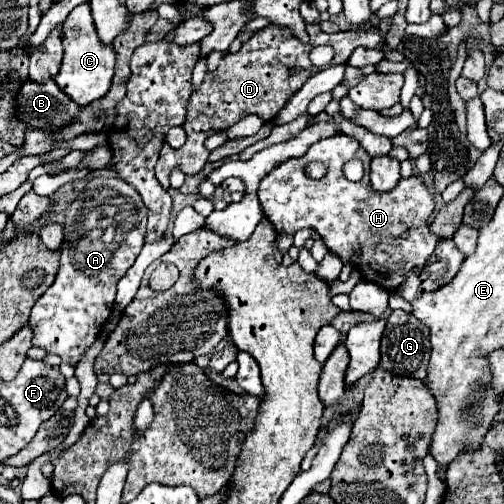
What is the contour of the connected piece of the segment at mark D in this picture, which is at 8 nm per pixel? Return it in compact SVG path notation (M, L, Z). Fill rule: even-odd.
M268 25L260 31L256 31L236 53L226 53L218 65L216 71L208 73L206 79L202 81L202 85L192 93L190 97L190 105L188 105L188 113L192 116L186 116L183 128L186 130L187 139L180 149L172 149L168 144L164 145L160 151L158 165L156 165L156 179L160 181L160 185L164 189L170 187L168 175L174 167L180 167L186 175L188 173L198 173L206 159L208 153L204 149L204 142L208 135L226 129L230 125L234 125L238 119L242 119L248 113L256 113L260 115L264 121L270 121L278 109L282 109L282 105L306 83L308 77L312 77L316 73L316 67L310 63L308 53L312 47L324 43L324 45L332 45L336 53L352 53L358 45L364 47L372 47L378 49L382 43L382 35L378 29L372 31L340 31L334 35L326 35L320 31L320 27L308 25L308 35L310 39L316 39L308 45L300 43L290 29L282 29L278 25ZM292 67L302 67L300 73L290 75L288 71Z

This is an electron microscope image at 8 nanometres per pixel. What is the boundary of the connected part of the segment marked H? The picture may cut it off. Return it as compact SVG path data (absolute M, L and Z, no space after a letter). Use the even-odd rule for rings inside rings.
M338 133L310 145L306 155L286 159L284 163L276 165L260 181L258 199L264 215L270 219L278 235L294 235L296 231L310 227L320 233L326 247L332 253L338 253L344 263L354 261L364 279L394 291L410 269L422 269L424 261L440 241L428 231L426 223L434 209L434 195L416 175L400 179L390 195L380 195L372 189L368 173L370 155L354 137ZM354 157L362 159L364 163L364 177L356 183L348 181L342 173L344 163ZM312 161L326 165L326 175L322 179L312 179L306 175L306 167ZM354 251L358 253L358 259L354 259Z

